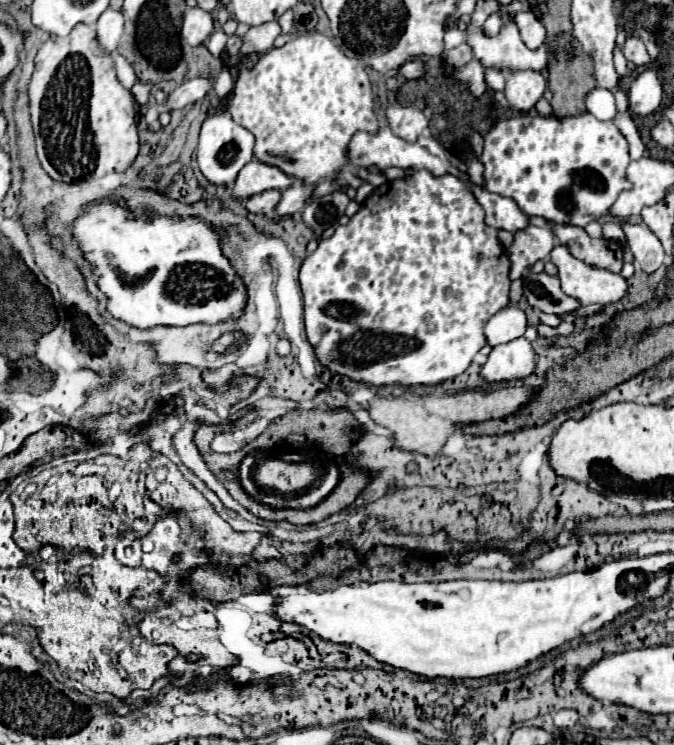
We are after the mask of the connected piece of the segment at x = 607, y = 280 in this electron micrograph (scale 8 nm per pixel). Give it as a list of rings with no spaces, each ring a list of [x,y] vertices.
[[[554,245],[550,251],[550,261],[558,267],[558,279],[562,291],[568,297],[578,299],[582,305],[590,303],[616,303],[628,293],[628,283],[622,275],[612,271],[602,271],[574,259],[564,245]]]

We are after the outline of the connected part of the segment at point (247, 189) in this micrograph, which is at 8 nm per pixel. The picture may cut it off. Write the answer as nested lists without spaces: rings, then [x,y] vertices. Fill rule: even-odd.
[[[252,159],[238,173],[232,195],[240,201],[246,201],[252,195],[268,191],[268,189],[284,191],[292,183],[294,183],[294,179],[290,179],[288,175],[282,175],[282,171],[278,171],[278,167],[266,167],[266,163],[258,163],[256,159]]]

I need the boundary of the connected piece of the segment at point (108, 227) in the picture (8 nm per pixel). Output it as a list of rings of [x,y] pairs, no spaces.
[[[98,201],[92,203],[82,215],[74,221],[74,237],[80,243],[80,249],[84,251],[86,259],[96,267],[96,273],[100,275],[100,289],[108,297],[108,309],[116,319],[122,319],[134,327],[154,327],[154,325],[190,325],[190,323],[222,323],[222,321],[236,321],[246,307],[246,287],[242,279],[238,279],[238,273],[230,267],[230,261],[220,251],[220,231],[212,225],[200,221],[200,219],[168,219],[168,217],[146,217],[146,215],[134,215],[130,213],[122,203],[118,201]]]

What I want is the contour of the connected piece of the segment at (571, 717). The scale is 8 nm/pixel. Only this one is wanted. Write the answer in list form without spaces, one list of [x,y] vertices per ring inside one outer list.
[[[560,709],[556,715],[554,715],[554,725],[564,729],[564,727],[572,727],[576,725],[578,721],[578,713],[574,709]]]

